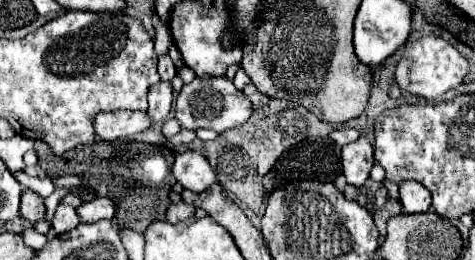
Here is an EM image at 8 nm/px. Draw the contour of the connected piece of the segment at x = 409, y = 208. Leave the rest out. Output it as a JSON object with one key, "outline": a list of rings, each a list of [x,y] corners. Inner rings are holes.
{"outline":[[[401,183],[399,195],[405,213],[423,213],[431,209],[431,193],[421,183]]]}

